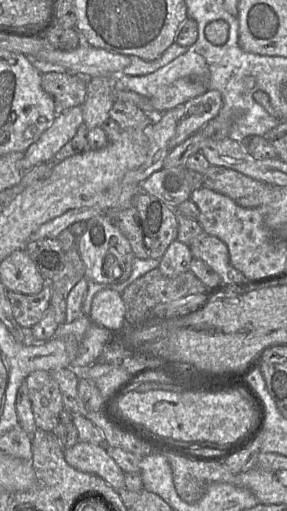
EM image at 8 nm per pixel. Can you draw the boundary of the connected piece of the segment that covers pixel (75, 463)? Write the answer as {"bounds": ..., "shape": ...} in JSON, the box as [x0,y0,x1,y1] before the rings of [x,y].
{"bounds":[64,441,125,490],"shape":[[[79,441],[73,447],[64,449],[64,458],[67,463],[78,471],[95,474],[101,477],[115,490],[125,489],[125,473],[117,465],[115,460],[109,456],[105,445],[95,445],[88,442]]]}

